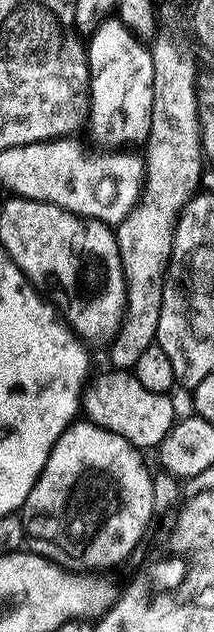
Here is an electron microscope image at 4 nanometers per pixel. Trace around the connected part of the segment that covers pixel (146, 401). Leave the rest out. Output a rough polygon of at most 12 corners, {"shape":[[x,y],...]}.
{"shape":[[96,372],[84,388],[86,420],[140,451],[177,420],[166,393],[134,372]]}

